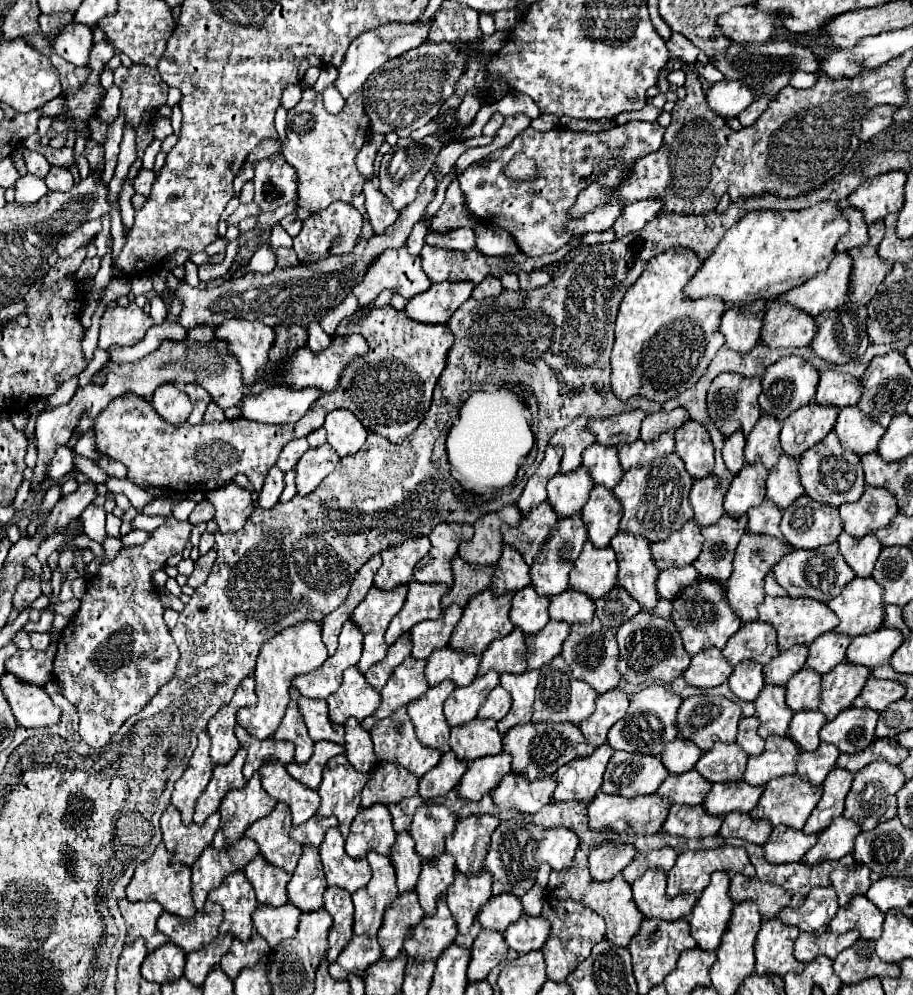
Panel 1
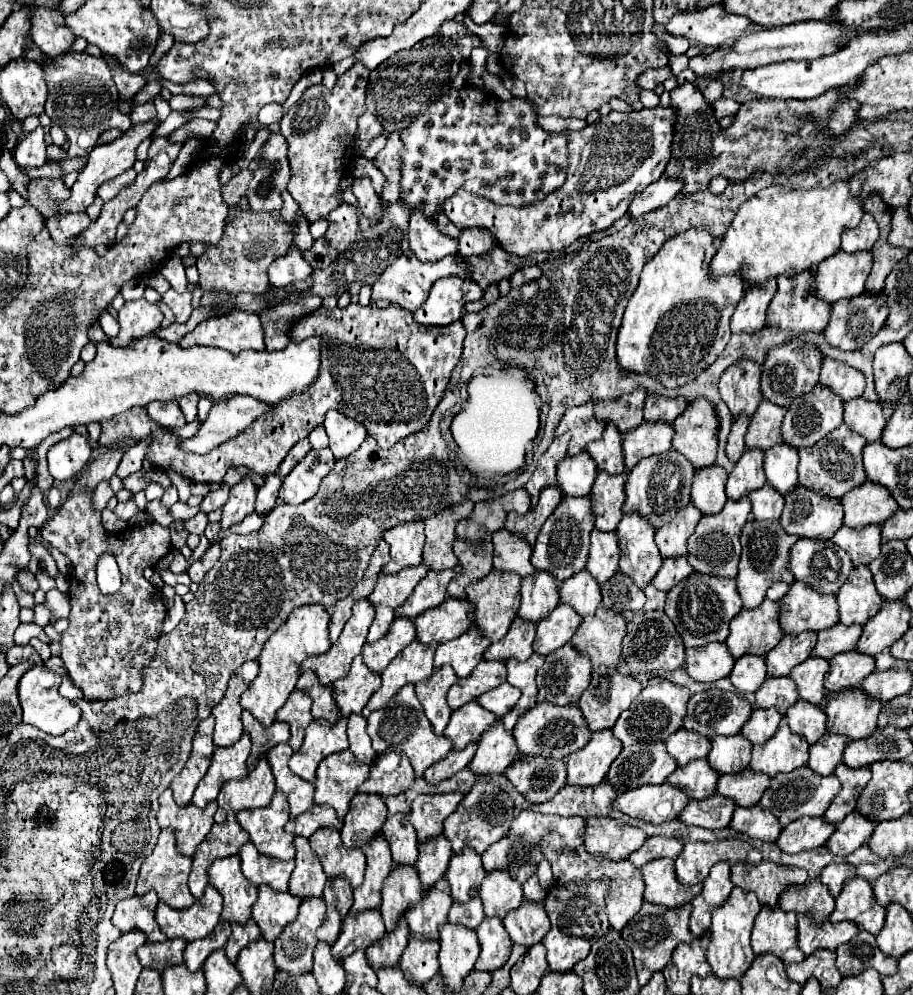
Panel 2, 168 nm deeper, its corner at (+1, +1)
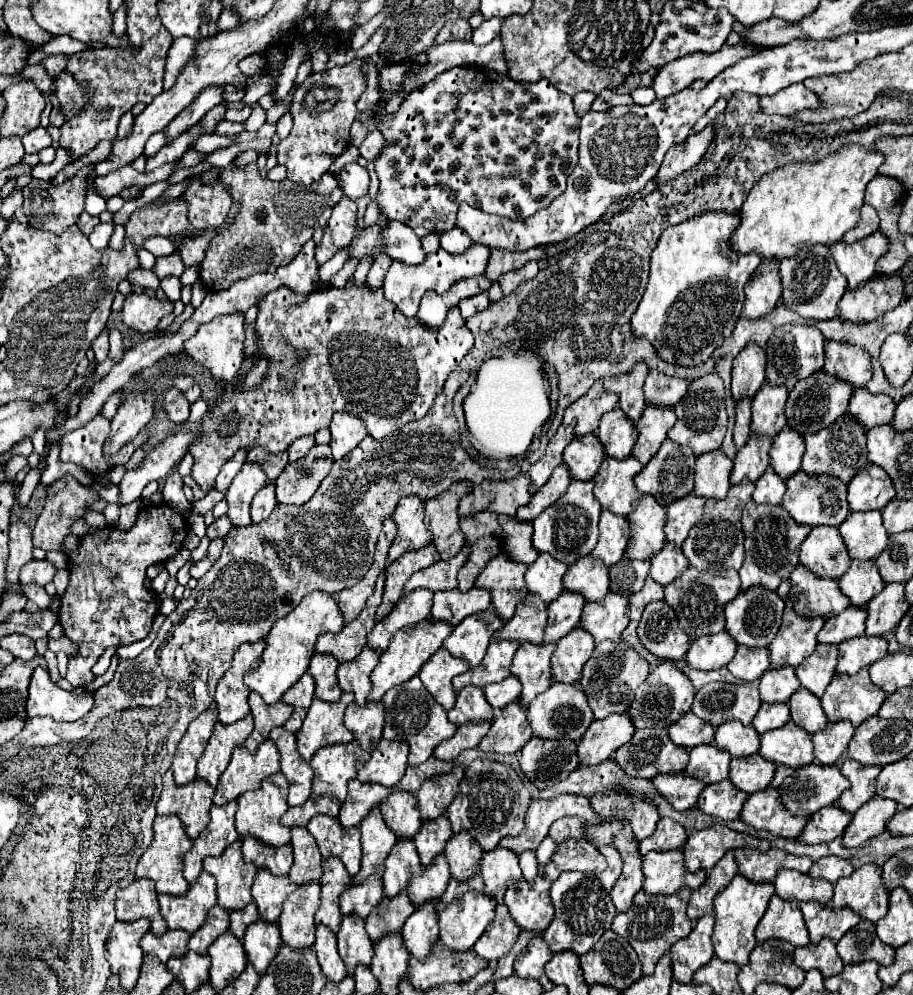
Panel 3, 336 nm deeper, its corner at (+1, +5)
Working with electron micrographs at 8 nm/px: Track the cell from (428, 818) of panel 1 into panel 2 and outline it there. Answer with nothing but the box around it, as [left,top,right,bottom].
[410,793,460,843]

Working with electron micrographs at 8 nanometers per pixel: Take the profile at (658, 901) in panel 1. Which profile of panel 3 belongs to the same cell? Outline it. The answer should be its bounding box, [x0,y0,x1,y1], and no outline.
[644,849,706,895]

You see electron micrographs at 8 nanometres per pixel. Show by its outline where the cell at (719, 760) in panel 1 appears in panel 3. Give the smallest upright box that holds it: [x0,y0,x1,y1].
[714,721,760,757]

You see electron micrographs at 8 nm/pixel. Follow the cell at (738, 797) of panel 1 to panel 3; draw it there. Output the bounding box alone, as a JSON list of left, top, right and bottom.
[730,753,776,793]

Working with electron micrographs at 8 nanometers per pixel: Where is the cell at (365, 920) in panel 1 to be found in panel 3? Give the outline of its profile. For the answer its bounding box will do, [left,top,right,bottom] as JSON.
[352,805,396,883]

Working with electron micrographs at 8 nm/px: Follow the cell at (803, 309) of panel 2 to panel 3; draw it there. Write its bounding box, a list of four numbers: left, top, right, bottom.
[780,245,848,319]

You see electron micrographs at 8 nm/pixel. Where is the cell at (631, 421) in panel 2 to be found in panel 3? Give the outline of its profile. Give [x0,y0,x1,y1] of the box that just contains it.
[604,361,650,423]

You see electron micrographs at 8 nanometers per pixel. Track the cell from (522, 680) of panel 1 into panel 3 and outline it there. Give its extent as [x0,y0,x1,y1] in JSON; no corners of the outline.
[512,641,556,707]

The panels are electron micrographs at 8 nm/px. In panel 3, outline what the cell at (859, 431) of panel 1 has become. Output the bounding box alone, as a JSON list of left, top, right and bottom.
[848,389,894,429]

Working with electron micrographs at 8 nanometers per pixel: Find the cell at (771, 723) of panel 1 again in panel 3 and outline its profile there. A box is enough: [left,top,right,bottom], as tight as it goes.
[758,667,800,703]

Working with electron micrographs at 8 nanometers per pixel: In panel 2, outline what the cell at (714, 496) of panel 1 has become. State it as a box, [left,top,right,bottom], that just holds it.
[692,465,726,515]

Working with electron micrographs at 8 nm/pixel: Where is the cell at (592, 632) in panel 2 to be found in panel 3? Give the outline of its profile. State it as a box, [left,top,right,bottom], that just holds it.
[580,593,628,643]

